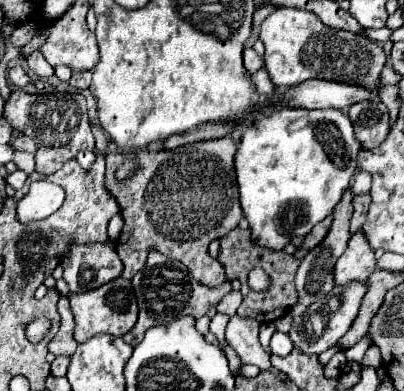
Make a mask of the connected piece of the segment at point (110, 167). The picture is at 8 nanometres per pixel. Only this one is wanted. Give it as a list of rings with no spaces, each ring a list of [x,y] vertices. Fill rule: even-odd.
[[[228,136],[216,138],[216,140],[202,140],[194,142],[188,146],[180,146],[174,150],[162,150],[162,152],[148,152],[148,150],[138,150],[138,152],[110,152],[106,156],[106,188],[110,194],[118,200],[122,218],[126,222],[118,242],[116,242],[116,252],[120,260],[124,262],[124,278],[132,278],[148,258],[148,252],[156,248],[164,256],[172,260],[180,260],[200,284],[206,284],[210,288],[222,284],[226,280],[224,268],[216,258],[208,256],[208,244],[214,238],[222,238],[226,232],[238,226],[242,220],[242,208],[238,202],[238,184],[236,184],[236,174],[234,174],[234,148],[236,142]],[[128,160],[138,160],[140,166],[132,174],[132,178],[118,180],[116,170]]]

